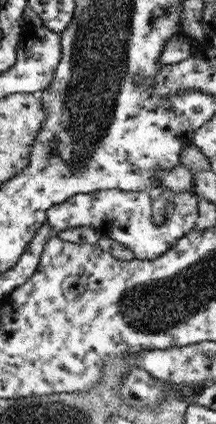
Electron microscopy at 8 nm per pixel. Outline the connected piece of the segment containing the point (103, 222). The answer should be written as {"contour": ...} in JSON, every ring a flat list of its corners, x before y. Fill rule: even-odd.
{"contour":[[194,184,191,189,180,193,160,185,138,192,116,189,82,193,52,205,46,211,46,221,54,231,82,226,94,227,101,236,108,236,125,245,136,259,153,260,194,230,199,216,198,195]]}

